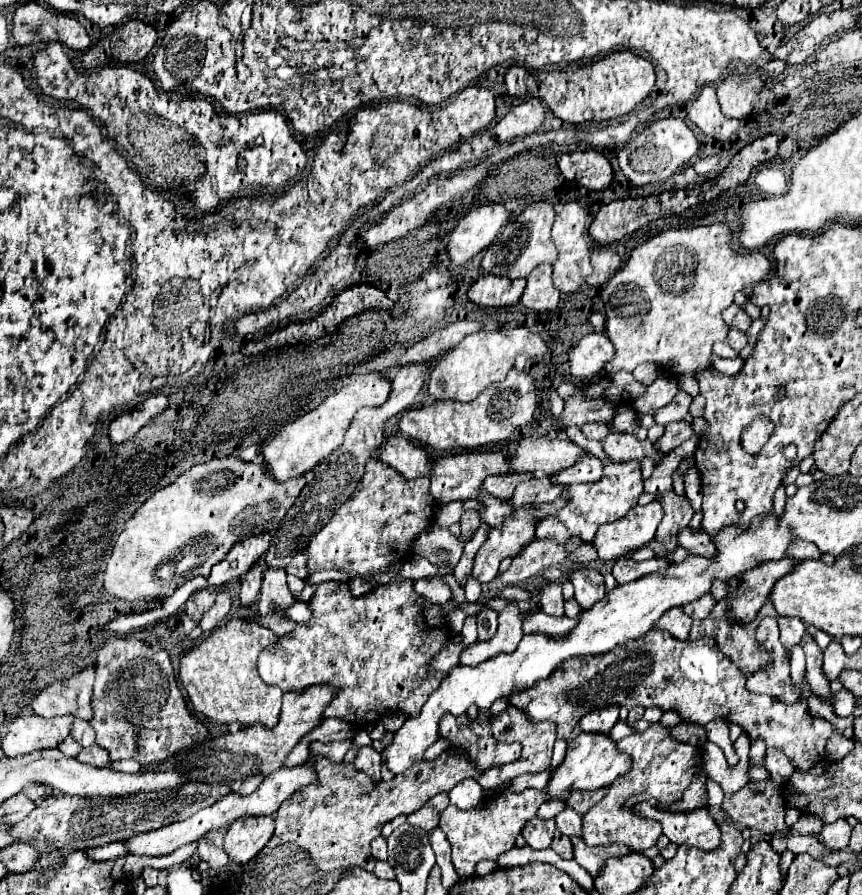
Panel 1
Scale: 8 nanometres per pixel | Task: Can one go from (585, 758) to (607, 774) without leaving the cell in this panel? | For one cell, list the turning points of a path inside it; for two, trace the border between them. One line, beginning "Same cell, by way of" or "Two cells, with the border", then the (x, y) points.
Same cell, by way of (594, 771)

